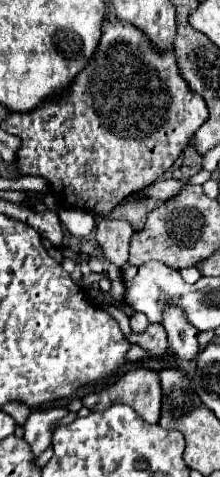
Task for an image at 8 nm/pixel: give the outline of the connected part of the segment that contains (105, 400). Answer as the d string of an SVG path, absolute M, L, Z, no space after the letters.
M144 367L130 369L112 385L96 389L86 397L82 397L82 403L92 411L104 411L114 403L130 405L148 423L158 423L160 401L162 391L158 373Z

